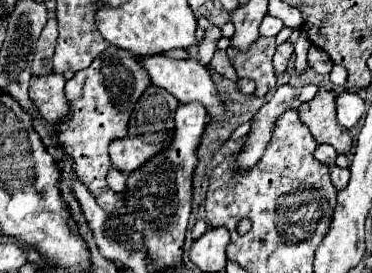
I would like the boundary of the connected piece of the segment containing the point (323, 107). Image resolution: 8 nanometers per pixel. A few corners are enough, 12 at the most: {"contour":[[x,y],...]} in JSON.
{"contour":[[335,91],[301,103],[301,121],[319,143],[349,153],[351,135],[337,123]]}

